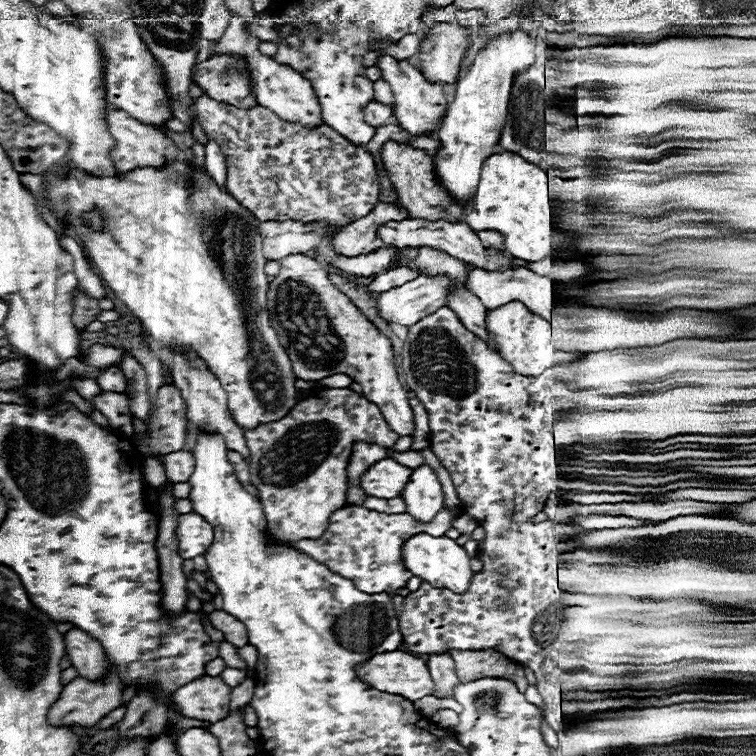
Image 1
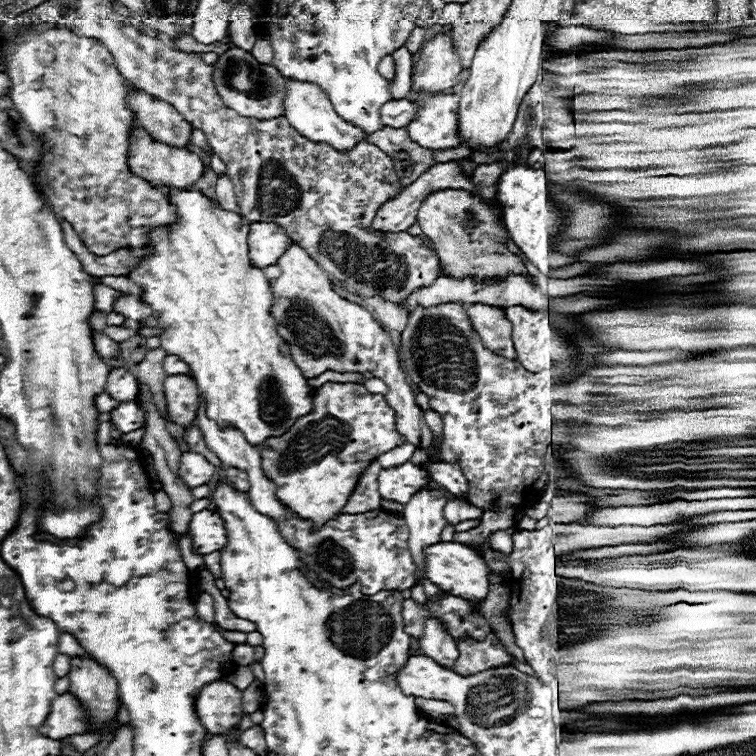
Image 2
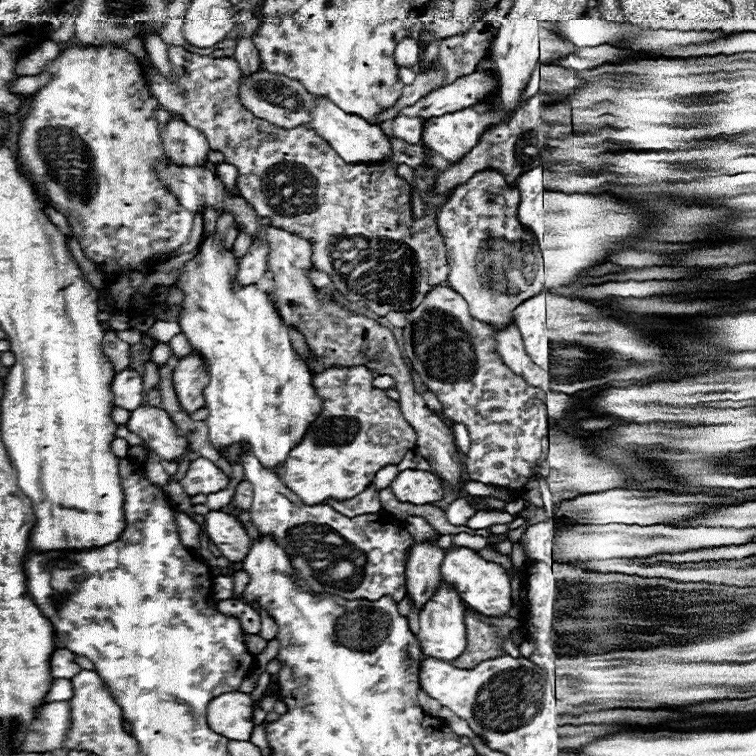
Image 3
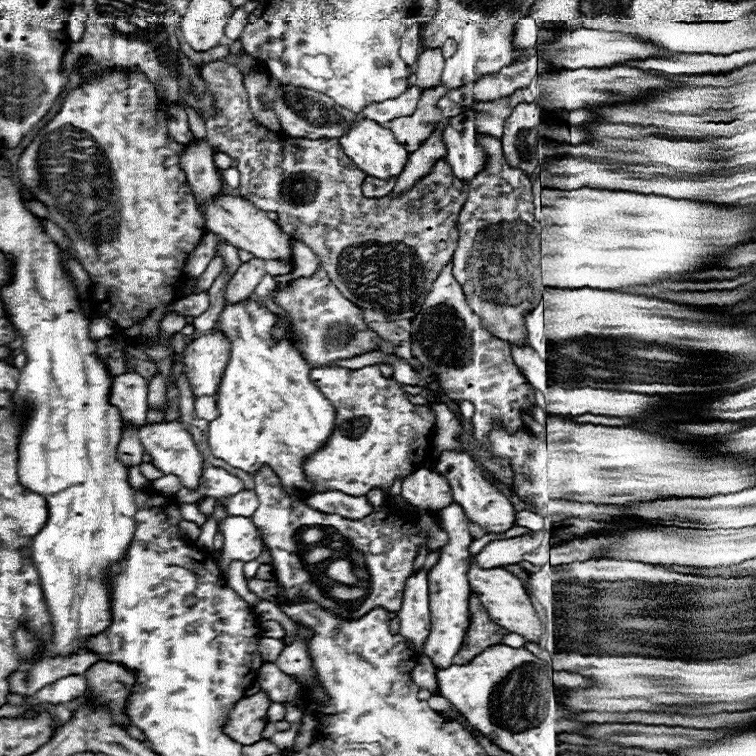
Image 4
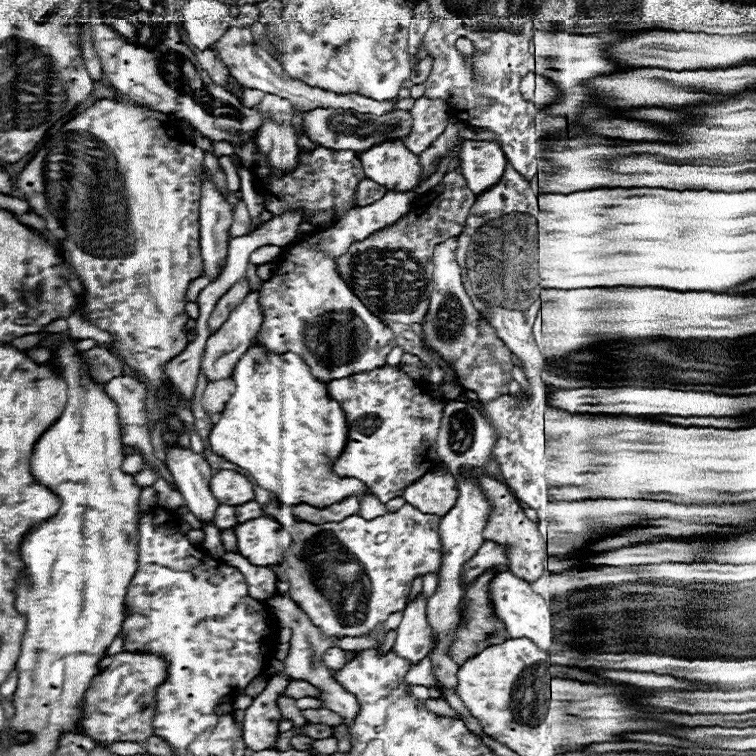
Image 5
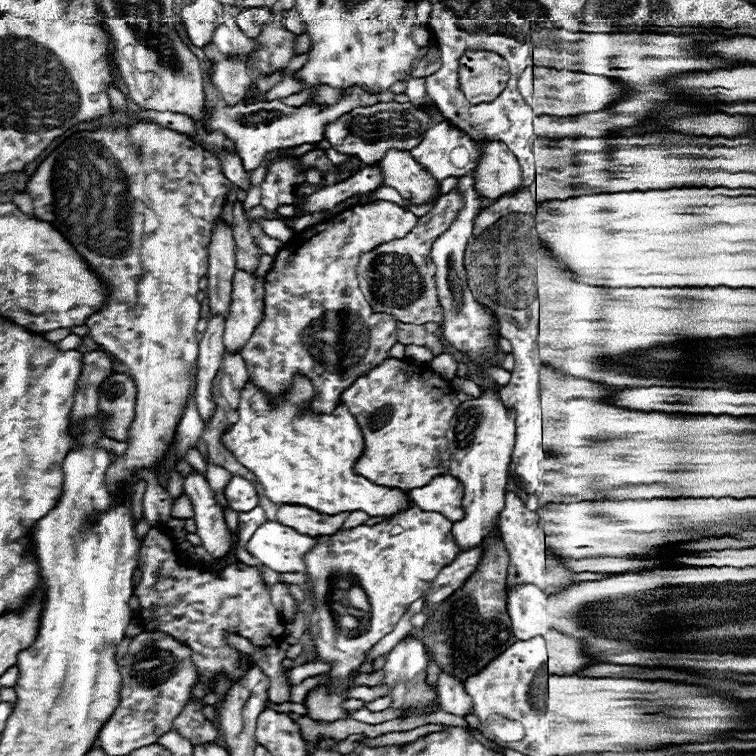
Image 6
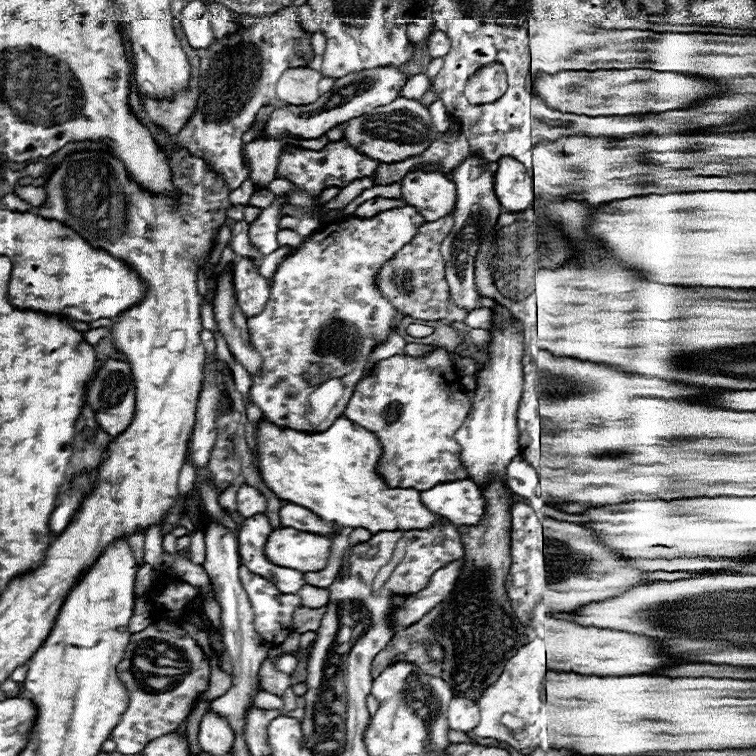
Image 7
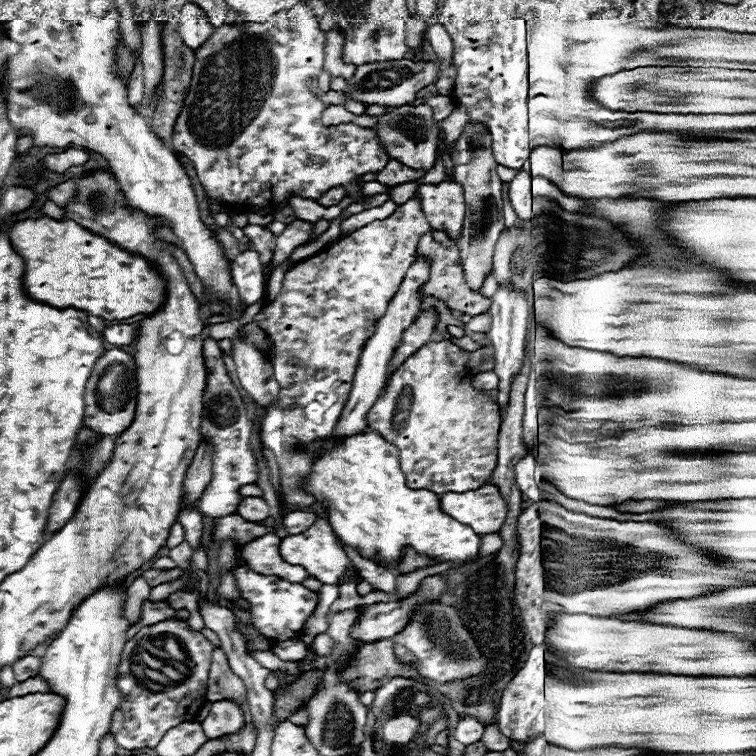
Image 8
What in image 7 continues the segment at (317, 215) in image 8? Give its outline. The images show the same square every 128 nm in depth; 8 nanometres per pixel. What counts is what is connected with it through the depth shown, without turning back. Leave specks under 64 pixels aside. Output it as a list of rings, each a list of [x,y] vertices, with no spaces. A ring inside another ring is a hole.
[[[276,178],[274,182],[266,184],[266,188],[268,188],[270,192],[274,192],[276,196],[286,196],[286,194],[290,194],[290,192],[294,190],[294,186],[292,186],[288,180],[282,180],[282,178]]]

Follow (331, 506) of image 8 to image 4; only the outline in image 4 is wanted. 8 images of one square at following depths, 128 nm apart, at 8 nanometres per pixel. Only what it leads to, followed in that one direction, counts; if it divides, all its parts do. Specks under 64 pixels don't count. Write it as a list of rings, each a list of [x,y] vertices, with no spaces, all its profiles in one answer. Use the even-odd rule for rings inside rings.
[[[252,298],[234,306],[224,306],[218,318],[218,326],[214,330],[222,330],[230,338],[232,350],[222,376],[222,384],[218,388],[220,416],[208,426],[208,444],[210,452],[216,458],[222,458],[230,466],[240,468],[248,474],[258,472],[262,466],[270,468],[280,478],[286,494],[306,500],[312,494],[312,482],[306,480],[304,458],[324,448],[334,430],[336,410],[330,400],[326,400],[312,384],[310,366],[300,356],[300,352],[288,340],[282,340],[280,344],[274,344],[270,340],[268,332],[272,326],[276,326],[276,316],[272,316],[266,308],[258,306],[258,302]]]

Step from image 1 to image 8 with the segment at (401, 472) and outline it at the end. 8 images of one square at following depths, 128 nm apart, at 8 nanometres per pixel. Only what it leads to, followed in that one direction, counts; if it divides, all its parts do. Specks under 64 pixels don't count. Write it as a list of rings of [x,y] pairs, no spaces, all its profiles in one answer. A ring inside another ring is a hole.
[[[486,484],[478,490],[462,492],[462,494],[446,492],[440,496],[440,508],[442,508],[442,512],[448,512],[448,516],[452,516],[454,520],[460,520],[460,524],[468,524],[474,532],[480,532],[480,536],[498,532],[508,514],[508,504],[494,484]]]

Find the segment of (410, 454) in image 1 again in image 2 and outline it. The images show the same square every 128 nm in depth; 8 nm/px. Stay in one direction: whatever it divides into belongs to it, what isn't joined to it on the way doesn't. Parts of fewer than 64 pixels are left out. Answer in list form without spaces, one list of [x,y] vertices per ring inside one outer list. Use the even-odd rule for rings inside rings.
[[[428,462],[428,464],[422,464],[422,468],[428,470],[428,476],[436,484],[444,486],[454,496],[462,498],[468,492],[468,482],[462,476],[460,462],[454,462],[454,464],[448,464],[448,462]]]

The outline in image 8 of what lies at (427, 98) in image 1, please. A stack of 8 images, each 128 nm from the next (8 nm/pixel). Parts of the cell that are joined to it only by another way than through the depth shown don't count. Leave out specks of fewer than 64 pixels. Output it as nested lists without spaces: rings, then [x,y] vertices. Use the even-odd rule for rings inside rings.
[[[522,170],[512,182],[510,182],[510,202],[520,216],[520,220],[532,218],[532,194],[530,194],[530,172]]]

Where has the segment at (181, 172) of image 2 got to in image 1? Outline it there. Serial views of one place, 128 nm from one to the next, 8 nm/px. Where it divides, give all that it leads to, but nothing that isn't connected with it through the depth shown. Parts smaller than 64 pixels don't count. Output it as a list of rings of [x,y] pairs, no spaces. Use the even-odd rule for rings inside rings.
[[[108,110],[108,126],[112,136],[116,138],[118,146],[112,150],[112,160],[120,172],[130,172],[136,168],[158,168],[164,166],[168,160],[178,158],[178,146],[160,130],[138,122],[136,118],[128,116],[122,110]]]

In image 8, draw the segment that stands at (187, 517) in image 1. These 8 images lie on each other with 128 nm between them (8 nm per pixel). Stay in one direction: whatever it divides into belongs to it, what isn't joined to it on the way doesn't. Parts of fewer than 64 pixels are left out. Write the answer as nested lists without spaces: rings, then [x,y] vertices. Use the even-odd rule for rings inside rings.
[[[322,514],[308,532],[282,538],[280,554],[284,556],[284,560],[288,560],[288,564],[296,564],[296,566],[306,568],[306,572],[310,576],[318,578],[322,584],[336,584],[338,586],[338,580],[344,576],[346,568],[350,568],[350,566],[354,568],[354,564],[350,562],[350,558],[346,556],[346,552],[340,544],[340,538],[334,534],[326,514]]]

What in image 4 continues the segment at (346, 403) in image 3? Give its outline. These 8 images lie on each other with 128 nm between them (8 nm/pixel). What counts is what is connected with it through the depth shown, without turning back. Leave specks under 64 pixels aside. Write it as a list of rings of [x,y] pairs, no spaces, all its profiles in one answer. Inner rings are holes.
[[[364,366],[358,370],[314,368],[310,372],[310,378],[336,408],[336,426],[330,440],[304,464],[308,478],[316,484],[316,488],[320,488],[320,492],[340,490],[348,492],[350,496],[366,496],[372,488],[382,488],[382,492],[388,496],[390,486],[396,478],[410,476],[428,460],[432,430],[436,428],[436,414],[428,406],[412,404],[406,390],[400,382],[394,380],[394,376],[384,378],[378,366]]]

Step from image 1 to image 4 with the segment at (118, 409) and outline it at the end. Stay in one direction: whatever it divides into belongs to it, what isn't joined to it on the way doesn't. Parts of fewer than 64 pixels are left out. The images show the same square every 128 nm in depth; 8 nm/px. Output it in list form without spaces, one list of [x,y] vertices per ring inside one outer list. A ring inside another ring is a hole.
[[[162,422],[154,426],[144,426],[138,430],[140,442],[144,444],[146,452],[152,456],[152,464],[160,468],[164,474],[174,474],[180,478],[182,486],[188,490],[196,490],[200,484],[200,476],[204,472],[204,458],[196,450],[192,436],[180,426],[180,422]]]

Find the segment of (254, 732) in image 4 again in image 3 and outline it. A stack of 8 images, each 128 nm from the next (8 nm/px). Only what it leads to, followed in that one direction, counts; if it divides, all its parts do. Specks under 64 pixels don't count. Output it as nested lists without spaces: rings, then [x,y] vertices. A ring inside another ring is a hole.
[[[228,692],[208,704],[208,726],[228,740],[250,740],[252,716],[252,698],[244,692]]]

